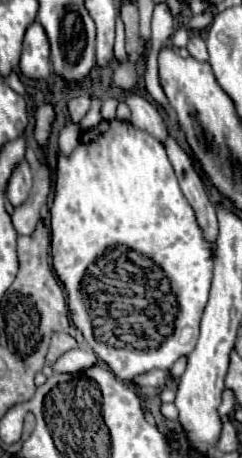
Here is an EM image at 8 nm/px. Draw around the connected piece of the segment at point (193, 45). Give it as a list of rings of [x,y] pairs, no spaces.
[[[195,34],[195,36],[189,38],[189,42],[187,42],[187,50],[189,50],[189,54],[191,54],[193,58],[197,58],[197,60],[201,60],[201,62],[205,62],[205,60],[209,58],[209,56],[207,56],[205,40],[203,40],[199,34]]]

